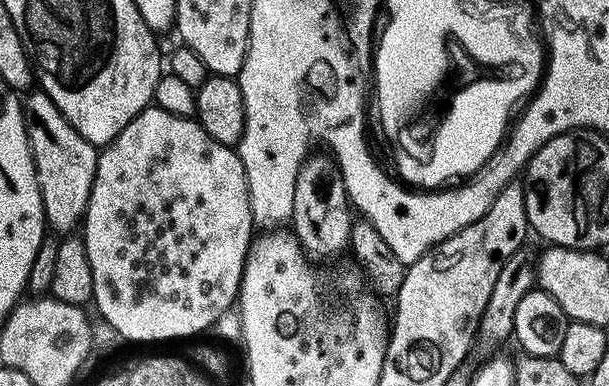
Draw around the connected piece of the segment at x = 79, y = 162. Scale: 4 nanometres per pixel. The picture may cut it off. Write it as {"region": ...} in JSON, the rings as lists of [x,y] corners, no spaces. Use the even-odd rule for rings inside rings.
{"region":[[[46,102],[35,104],[27,112],[27,129],[35,147],[35,165],[39,175],[39,193],[43,207],[43,231],[54,238],[60,246],[68,245],[71,235],[82,227],[87,216],[89,198],[95,181],[96,153],[65,126],[61,114]]]}

